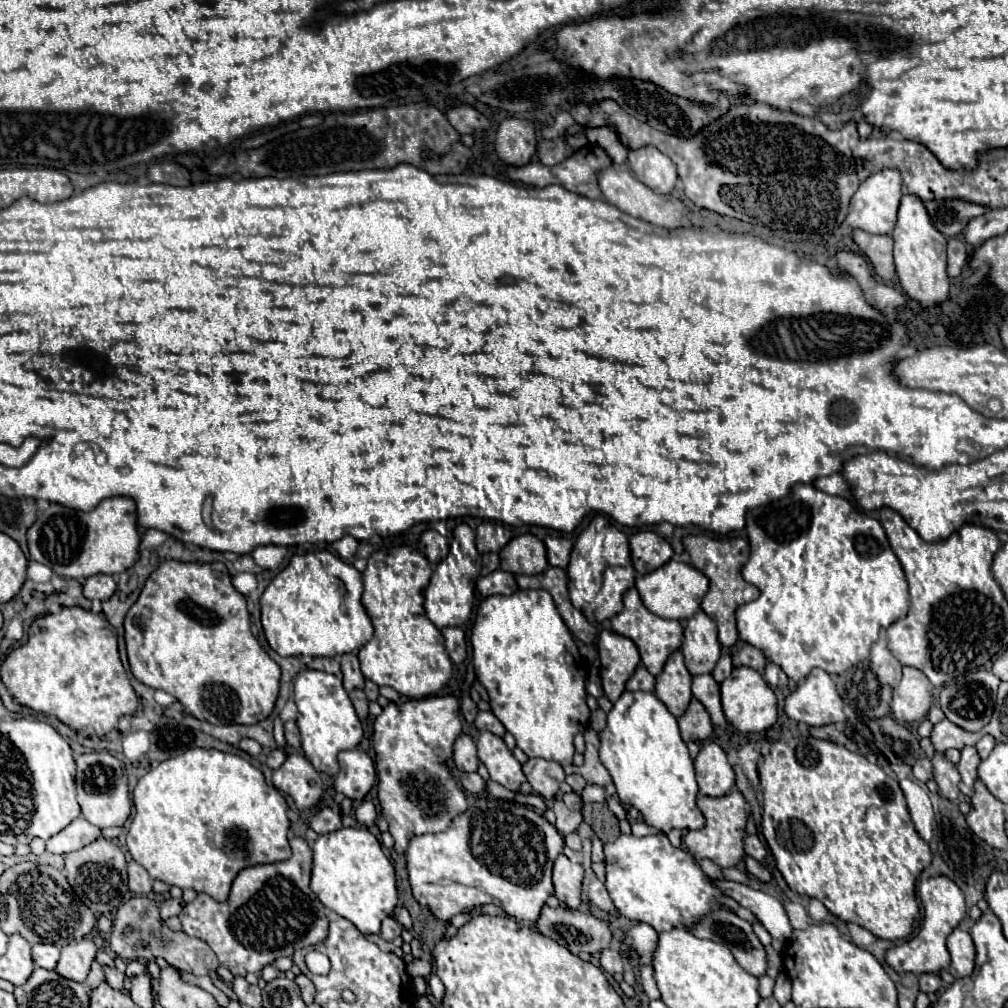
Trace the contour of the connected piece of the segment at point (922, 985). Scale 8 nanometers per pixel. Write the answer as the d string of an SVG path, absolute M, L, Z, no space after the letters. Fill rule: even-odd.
M927 973L919 975L919 989L923 993L935 993L939 987L941 987L941 977L937 973L933 973L933 975L927 975Z

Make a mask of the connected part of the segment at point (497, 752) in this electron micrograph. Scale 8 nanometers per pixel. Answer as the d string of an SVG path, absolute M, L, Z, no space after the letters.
M481 733L477 739L477 757L487 767L489 779L503 785L509 791L519 791L525 775L521 763L513 757L501 737L493 733Z

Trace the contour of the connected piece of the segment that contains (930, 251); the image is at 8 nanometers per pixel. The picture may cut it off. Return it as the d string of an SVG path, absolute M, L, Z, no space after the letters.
M903 195L893 239L895 239L893 255L897 265L897 277L905 295L917 301L923 309L931 309L937 303L943 303L949 295L949 275L947 275L947 257L945 257L947 239L931 225L925 205L921 203L919 197Z

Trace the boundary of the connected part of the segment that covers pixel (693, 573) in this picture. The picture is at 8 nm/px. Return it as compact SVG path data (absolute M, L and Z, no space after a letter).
M669 561L669 563L665 563L663 567L659 567L659 569L647 573L647 575L637 577L635 587L637 587L639 595L641 595L643 605L645 605L651 613L655 613L655 615L659 615L659 617L663 617L663 619L687 621L687 619L693 617L695 611L699 609L701 599L703 599L703 595L705 595L707 589L709 589L709 579L707 579L701 571L693 569L693 567L687 565L687 563Z

